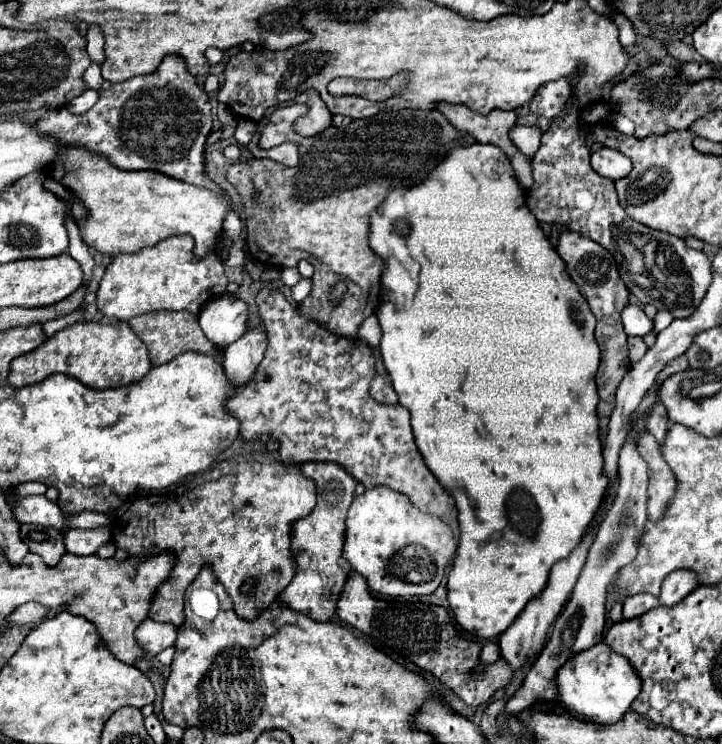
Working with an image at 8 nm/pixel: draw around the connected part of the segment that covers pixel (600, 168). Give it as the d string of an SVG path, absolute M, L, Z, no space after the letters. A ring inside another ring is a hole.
M601 147L599 151L595 151L591 155L591 167L601 177L607 177L611 181L617 181L617 179L623 179L623 177L629 175L629 171L631 171L631 159L625 157L625 155L621 155L615 149Z

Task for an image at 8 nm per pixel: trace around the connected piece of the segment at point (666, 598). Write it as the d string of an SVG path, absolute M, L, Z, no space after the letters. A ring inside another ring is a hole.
M679 569L675 573L669 573L661 585L661 593L659 593L659 601L665 607L673 607L677 605L683 597L687 597L695 587L699 585L697 575L693 571L687 569Z

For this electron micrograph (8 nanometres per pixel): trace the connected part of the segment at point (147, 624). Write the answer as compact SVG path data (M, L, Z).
M147 619L139 625L139 629L135 629L135 641L141 649L145 649L145 653L149 655L157 655L167 647L175 645L175 635L177 635L177 627L175 625L167 625L167 623L157 623L153 619Z

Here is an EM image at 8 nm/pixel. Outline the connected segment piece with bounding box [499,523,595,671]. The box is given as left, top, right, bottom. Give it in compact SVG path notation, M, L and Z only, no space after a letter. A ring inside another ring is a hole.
M593 523L589 525L589 531L591 531L591 533L585 533L585 537L581 537L577 549L573 549L569 557L565 557L563 561L557 561L557 563L553 565L553 569L551 569L551 573L549 573L549 581L547 581L541 597L533 597L533 599L527 603L527 607L523 609L523 613L521 613L521 615L507 627L507 631L499 637L501 655L507 659L507 663L511 665L513 671L525 671L525 669L533 663L535 655L541 651L551 623L553 623L555 617L559 615L559 611L561 611L561 607L565 605L567 597L571 595L571 591L573 591L573 587L575 587L575 581L577 581L577 577L579 577L579 573L581 573L581 567L585 565L587 551L589 551L589 547L591 547L591 543L593 543L593 539L595 539Z

